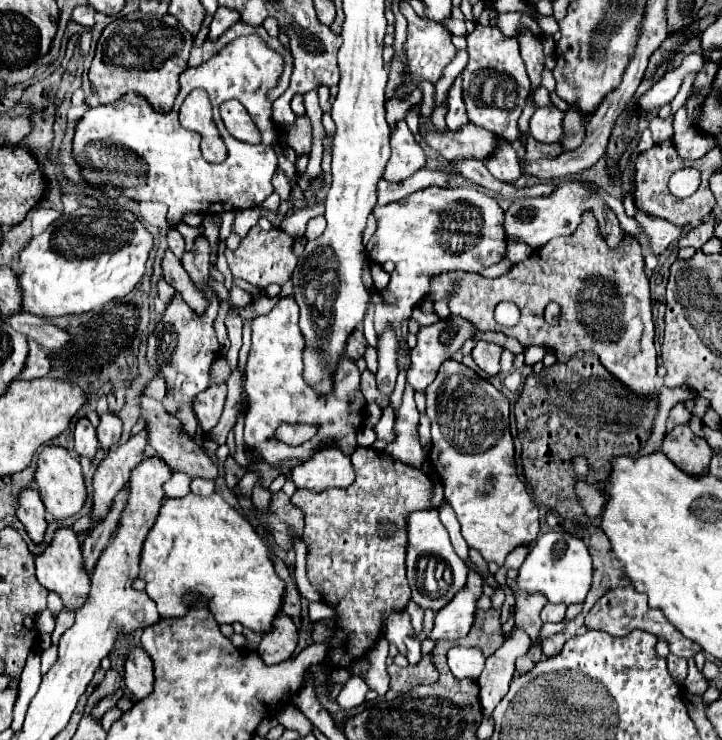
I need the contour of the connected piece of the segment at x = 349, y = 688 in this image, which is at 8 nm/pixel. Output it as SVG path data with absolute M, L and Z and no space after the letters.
M352 676L352 678L348 680L348 684L342 688L340 696L338 696L340 708L342 708L342 710L350 710L350 708L362 704L362 702L364 702L364 696L368 694L368 690L370 690L370 688L366 686L366 682L364 682L360 676Z

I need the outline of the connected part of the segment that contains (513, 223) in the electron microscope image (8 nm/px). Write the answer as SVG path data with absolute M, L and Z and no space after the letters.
M562 182L556 186L556 190L552 192L552 196L548 198L520 198L516 202L512 202L512 206L506 210L506 218L504 218L504 230L506 230L506 238L508 240L522 240L528 246L532 246L534 250L544 246L552 236L552 232L562 232L562 234L572 234L576 230L576 226L580 224L580 214L584 210L594 210L600 222L600 232L606 238L608 246L618 246L620 240L626 236L626 232L620 228L616 214L602 202L602 198L598 196L590 196L586 194L588 190L584 188L582 182Z

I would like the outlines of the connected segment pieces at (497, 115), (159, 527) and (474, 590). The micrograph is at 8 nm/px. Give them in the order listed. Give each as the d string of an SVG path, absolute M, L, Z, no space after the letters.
M455 18L446 19L444 27L452 35L463 36L467 41L470 60L462 74L462 86L464 86L464 102L470 122L494 132L496 136L516 142L518 118L530 94L530 80L524 70L524 62L520 58L518 40L504 36L496 26L491 25L476 24L474 31L468 33L464 21Z
M218 494L162 500L160 514L142 544L140 580L146 582L146 594L158 604L162 618L184 616L182 596L196 592L208 596L206 600L210 600L214 618L220 624L240 622L254 632L272 628L284 594L284 582L274 572L266 544L250 522Z
M468 570L466 588L460 590L448 606L436 612L430 640L456 640L464 638L472 626L476 600L482 594L482 576L476 570Z

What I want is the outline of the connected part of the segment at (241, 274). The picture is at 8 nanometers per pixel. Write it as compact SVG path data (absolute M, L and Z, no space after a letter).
M252 226L250 232L242 238L240 246L236 250L224 250L224 256L228 260L228 266L232 270L234 278L242 278L254 286L270 286L270 284L284 284L294 268L296 268L296 256L292 254L292 242L294 238L290 238L284 230L280 228L272 228L270 232L264 232L260 226Z

